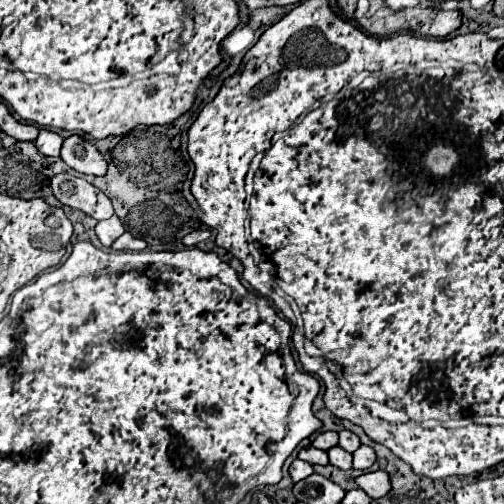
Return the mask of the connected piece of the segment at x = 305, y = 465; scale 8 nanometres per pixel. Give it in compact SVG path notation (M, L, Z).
M295 458L295 460L291 462L291 466L289 466L289 474L291 474L293 482L299 482L299 480L311 476L311 474L313 474L313 468L311 468L309 462L303 462L303 460Z

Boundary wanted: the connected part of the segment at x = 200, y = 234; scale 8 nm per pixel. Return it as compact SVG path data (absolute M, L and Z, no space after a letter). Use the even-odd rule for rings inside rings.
M193 230L191 234L187 234L187 236L183 238L183 244L185 244L185 246L197 246L199 242L207 240L209 236L211 236L209 230Z

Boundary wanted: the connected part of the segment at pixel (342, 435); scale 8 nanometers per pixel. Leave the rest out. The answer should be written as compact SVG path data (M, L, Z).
M343 430L343 432L339 432L339 446L343 450L347 450L347 452L355 452L361 446L361 442L359 442L359 438L353 432Z

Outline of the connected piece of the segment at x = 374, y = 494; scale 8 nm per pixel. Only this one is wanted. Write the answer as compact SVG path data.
M375 470L375 472L363 472L361 476L355 478L357 488L365 490L371 498L381 498L389 492L389 474L383 470Z

